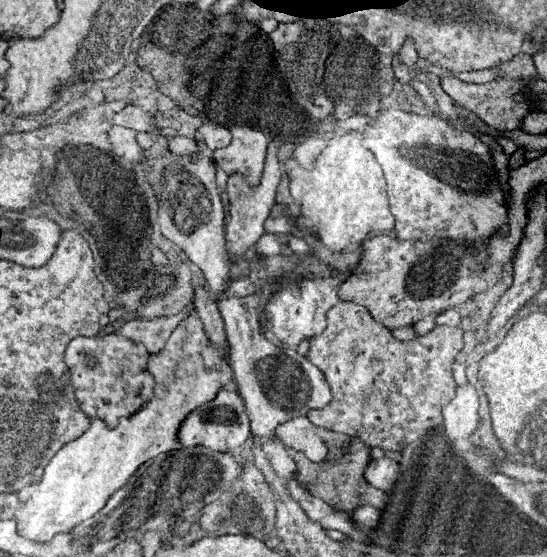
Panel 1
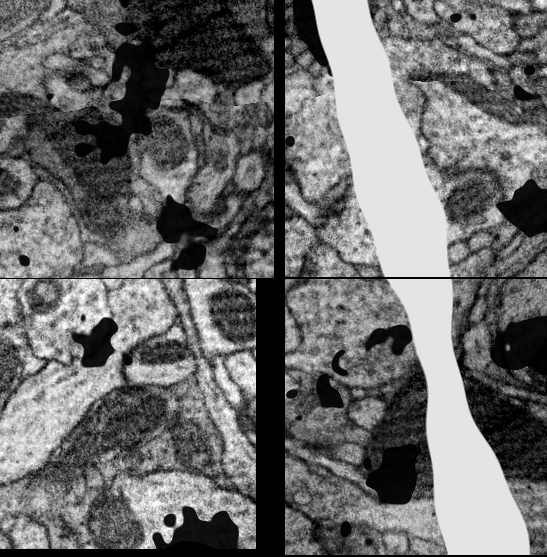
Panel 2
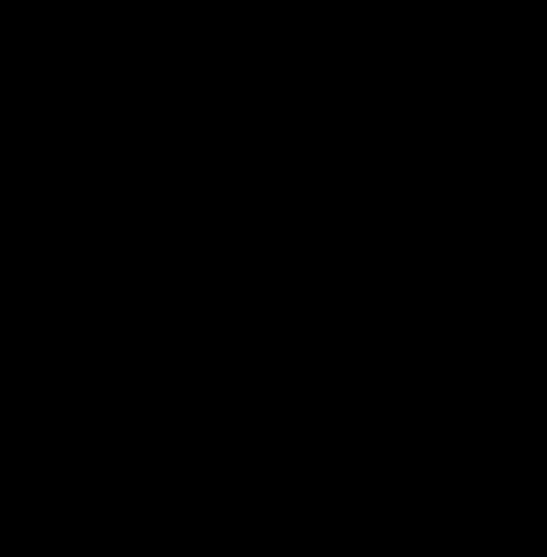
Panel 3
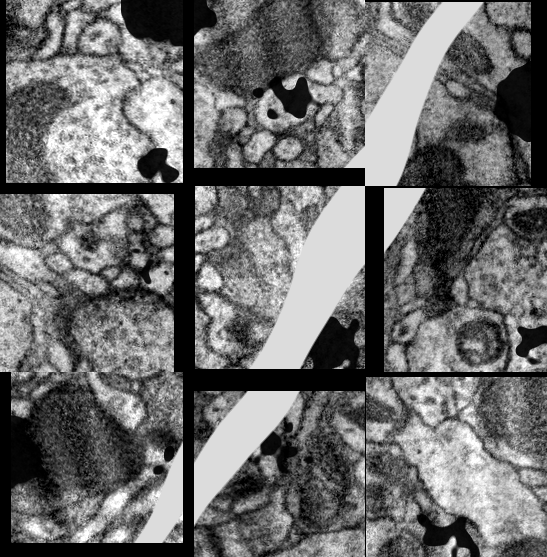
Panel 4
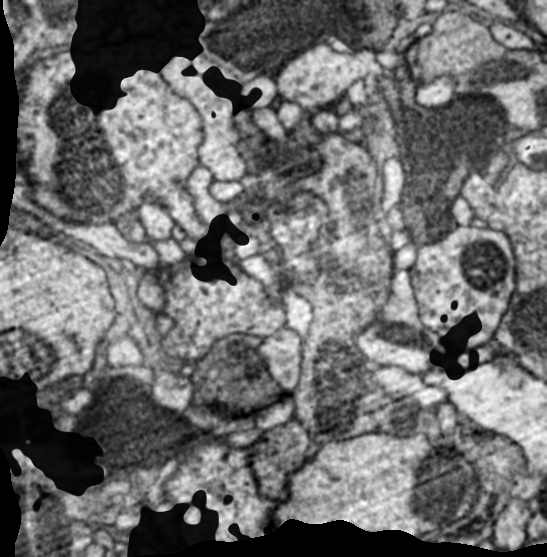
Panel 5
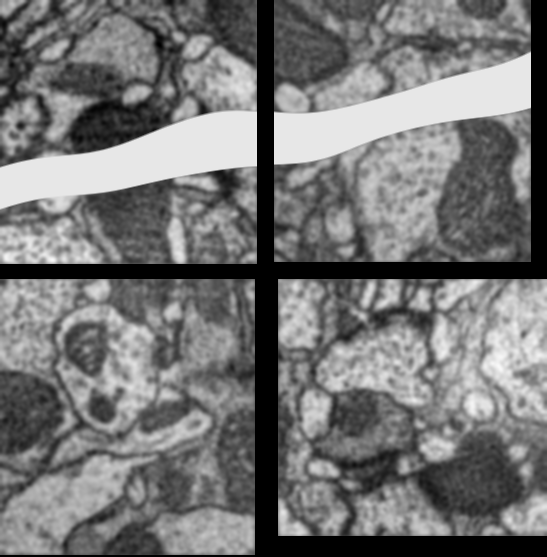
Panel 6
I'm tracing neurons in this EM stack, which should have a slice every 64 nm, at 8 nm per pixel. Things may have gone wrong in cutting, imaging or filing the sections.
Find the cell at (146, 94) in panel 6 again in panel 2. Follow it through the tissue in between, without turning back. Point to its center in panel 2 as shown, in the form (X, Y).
(69, 102)

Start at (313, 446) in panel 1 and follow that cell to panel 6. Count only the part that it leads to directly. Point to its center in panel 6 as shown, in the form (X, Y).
(318, 406)

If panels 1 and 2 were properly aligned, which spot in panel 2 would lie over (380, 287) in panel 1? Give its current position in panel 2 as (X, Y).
(349, 228)

